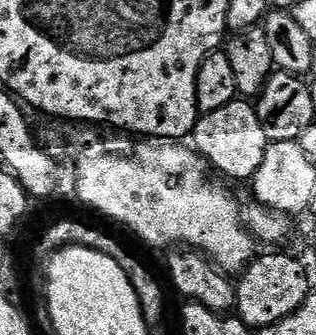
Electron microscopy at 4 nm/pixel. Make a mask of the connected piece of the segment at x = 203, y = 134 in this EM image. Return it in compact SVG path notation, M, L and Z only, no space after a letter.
M236 98L228 106L220 106L220 110L201 113L192 133L192 144L198 155L215 173L223 172L230 180L253 181L260 162L264 162L267 143L258 109L246 98Z

